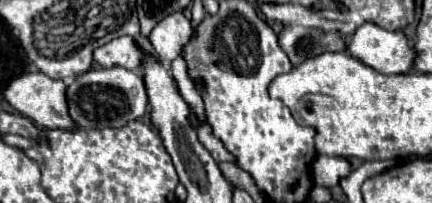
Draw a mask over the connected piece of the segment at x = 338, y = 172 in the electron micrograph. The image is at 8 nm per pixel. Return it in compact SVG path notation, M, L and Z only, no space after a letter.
M317 156L313 162L313 182L315 186L337 186L341 178L349 176L351 162L337 156Z

